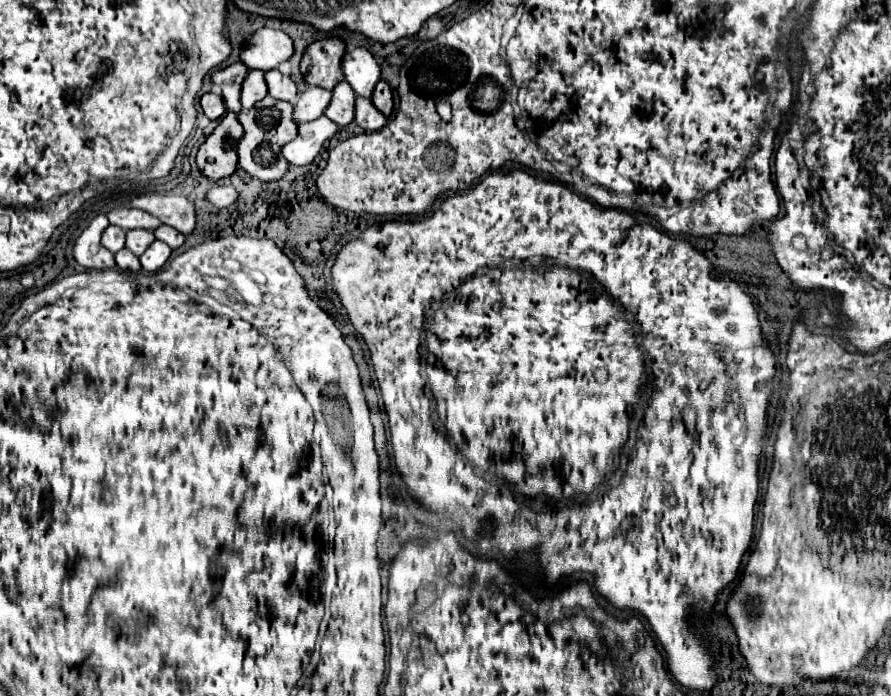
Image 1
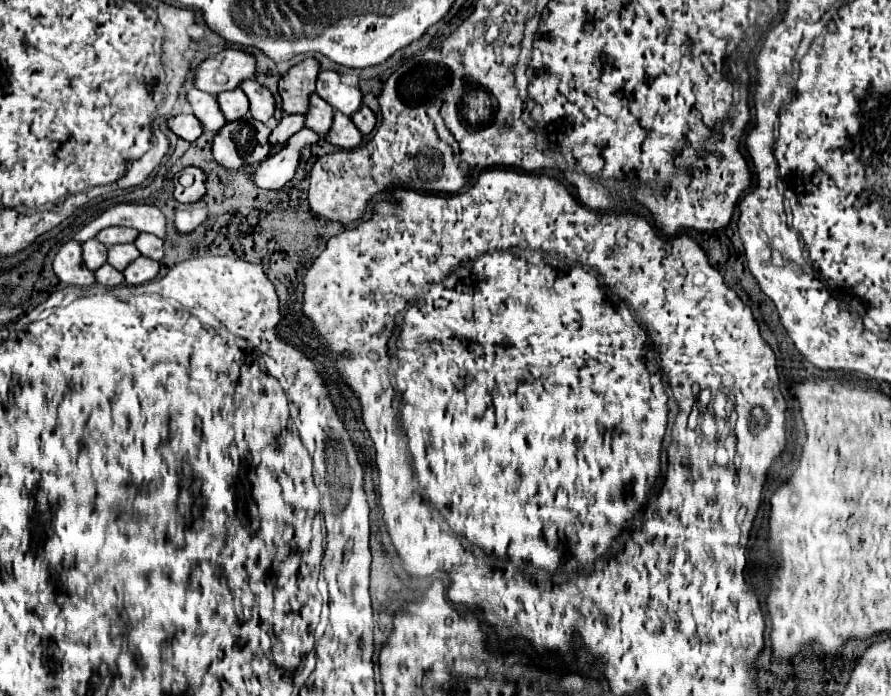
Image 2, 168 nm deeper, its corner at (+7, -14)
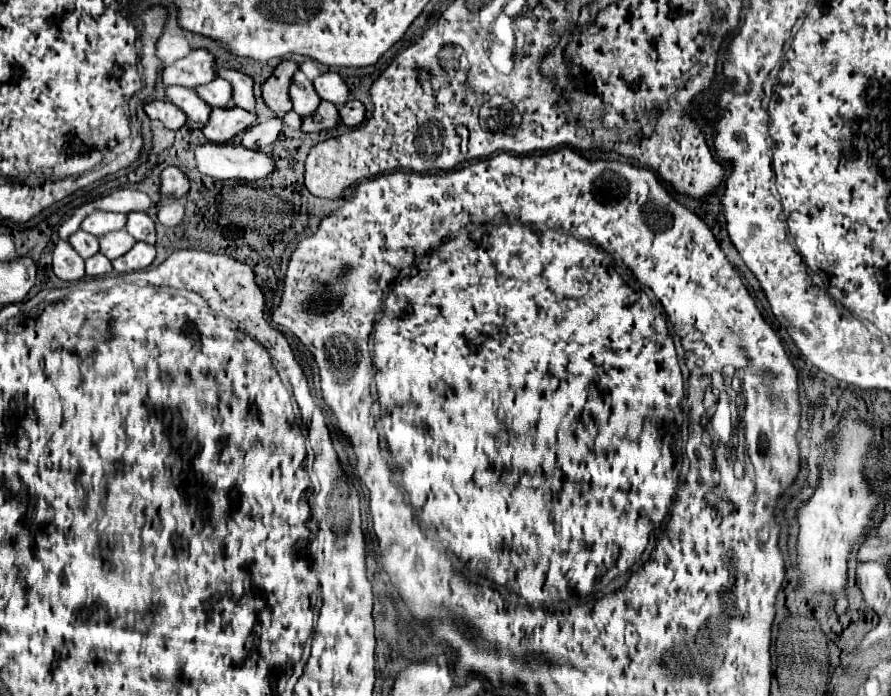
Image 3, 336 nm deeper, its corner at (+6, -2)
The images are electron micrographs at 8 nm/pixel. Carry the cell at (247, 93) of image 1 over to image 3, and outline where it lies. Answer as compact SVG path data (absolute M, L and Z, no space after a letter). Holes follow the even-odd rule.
M215 78L203 86L195 86L193 90L209 106L229 106L229 102L231 102L231 84L221 78Z

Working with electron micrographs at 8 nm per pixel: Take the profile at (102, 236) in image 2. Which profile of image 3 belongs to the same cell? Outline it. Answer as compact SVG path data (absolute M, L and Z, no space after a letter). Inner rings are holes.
M95 212L95 214L89 214L83 220L81 230L89 232L89 234L93 234L97 238L101 238L107 232L125 228L125 222L127 222L127 216L123 216L123 214L115 214L115 212Z

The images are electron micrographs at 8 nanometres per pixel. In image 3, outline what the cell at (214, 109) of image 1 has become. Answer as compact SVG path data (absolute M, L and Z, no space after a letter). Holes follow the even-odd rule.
M153 100L153 102L147 102L143 106L145 114L151 118L151 120L159 120L163 122L165 128L169 130L179 130L183 124L185 124L185 116L181 110L177 110L177 106L173 106L171 102L165 102L165 100Z

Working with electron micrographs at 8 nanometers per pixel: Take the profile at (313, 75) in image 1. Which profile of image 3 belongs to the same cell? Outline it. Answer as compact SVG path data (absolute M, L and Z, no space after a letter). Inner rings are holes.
M283 60L279 62L279 66L273 70L273 74L267 78L267 82L261 88L261 96L263 102L267 104L267 108L271 108L277 116L285 114L291 110L291 100L289 100L289 84L291 84L291 76L299 66L291 60Z

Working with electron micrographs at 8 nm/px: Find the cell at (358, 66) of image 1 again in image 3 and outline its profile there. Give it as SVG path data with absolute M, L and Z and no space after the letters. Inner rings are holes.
M327 72L327 74L317 76L313 80L313 88L321 96L321 100L333 102L335 106L343 106L343 102L347 102L347 98L349 98L349 88L341 80L341 76L335 72Z

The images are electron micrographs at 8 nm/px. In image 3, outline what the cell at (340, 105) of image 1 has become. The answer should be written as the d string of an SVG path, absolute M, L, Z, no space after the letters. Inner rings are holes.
M297 70L293 74L291 86L289 86L289 98L293 104L293 110L299 116L309 116L317 110L321 98L317 96L317 92L313 90L313 84L305 78L305 74L301 70Z

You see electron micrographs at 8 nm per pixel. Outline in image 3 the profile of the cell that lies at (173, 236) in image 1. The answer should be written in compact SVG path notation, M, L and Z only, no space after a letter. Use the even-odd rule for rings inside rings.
M131 212L127 214L127 226L125 230L141 242L155 244L155 222L145 212Z

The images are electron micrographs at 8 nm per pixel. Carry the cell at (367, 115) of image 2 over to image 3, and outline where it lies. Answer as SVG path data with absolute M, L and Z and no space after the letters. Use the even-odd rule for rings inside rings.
M349 100L339 108L339 116L345 126L359 126L365 118L365 108L359 100Z

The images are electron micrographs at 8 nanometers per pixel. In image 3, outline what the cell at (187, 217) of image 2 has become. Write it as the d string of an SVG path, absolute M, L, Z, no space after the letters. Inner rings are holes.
M177 200L175 202L167 202L159 208L157 212L157 220L163 224L163 226L177 226L181 220L183 220L183 204L179 204Z

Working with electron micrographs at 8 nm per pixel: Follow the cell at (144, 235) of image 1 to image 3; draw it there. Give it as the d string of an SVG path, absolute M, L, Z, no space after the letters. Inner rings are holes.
M117 230L99 238L99 252L105 254L109 260L115 260L127 254L133 248L133 244L135 244L135 238L131 238L127 230Z

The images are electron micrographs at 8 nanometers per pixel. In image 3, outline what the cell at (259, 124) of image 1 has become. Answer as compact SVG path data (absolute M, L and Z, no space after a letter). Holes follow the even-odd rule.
M237 106L233 108L211 108L209 120L203 126L203 134L211 142L229 142L239 132L245 132L249 126L257 122L257 116L241 110Z

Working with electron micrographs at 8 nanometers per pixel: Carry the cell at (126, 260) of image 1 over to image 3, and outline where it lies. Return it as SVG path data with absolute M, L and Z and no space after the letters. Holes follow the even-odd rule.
M95 254L95 256L85 260L85 272L87 272L87 276L105 276L105 274L111 274L113 272L111 260L107 260L103 254Z

